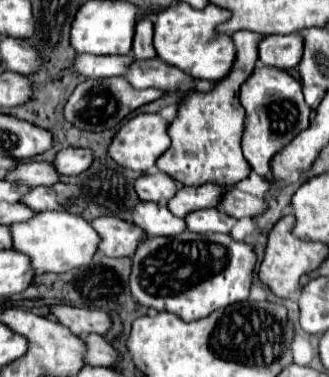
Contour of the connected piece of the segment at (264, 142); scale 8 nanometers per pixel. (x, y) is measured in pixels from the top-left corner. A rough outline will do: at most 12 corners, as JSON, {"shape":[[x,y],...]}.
{"shape":[[256,69],[240,91],[244,157],[262,179],[310,125],[302,85]]}

